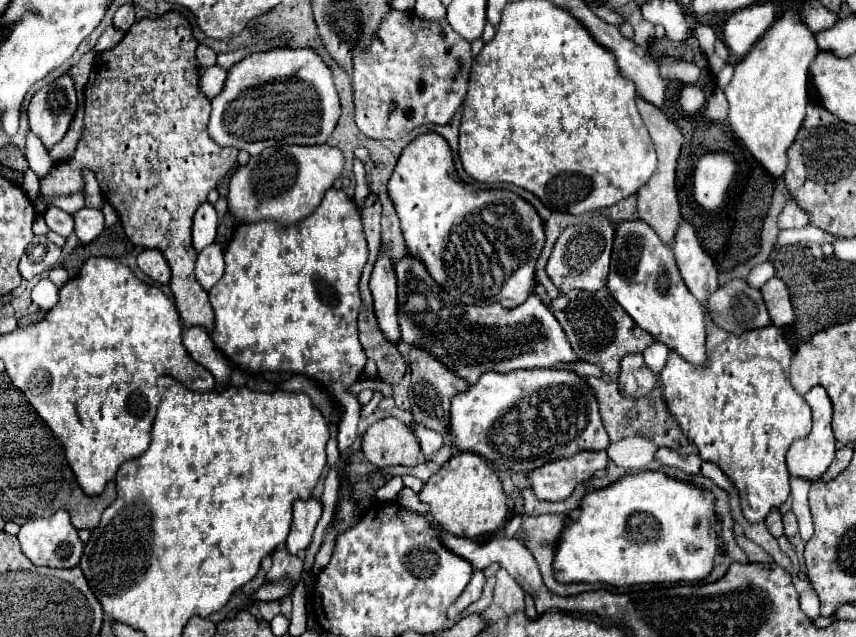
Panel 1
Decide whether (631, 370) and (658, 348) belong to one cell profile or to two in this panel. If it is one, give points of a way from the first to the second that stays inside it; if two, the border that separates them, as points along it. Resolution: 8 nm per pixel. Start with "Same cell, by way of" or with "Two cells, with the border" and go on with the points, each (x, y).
Two cells, with the border (642, 354), (642, 357), (644, 358), (646, 365), (658, 376)

